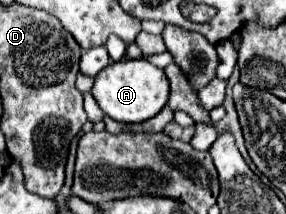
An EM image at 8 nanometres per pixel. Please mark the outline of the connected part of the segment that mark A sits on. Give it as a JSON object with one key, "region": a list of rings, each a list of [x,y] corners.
{"region":[[[145,58],[113,62],[95,76],[93,98],[101,110],[117,122],[145,122],[161,112],[169,100],[169,80],[165,72]]]}

